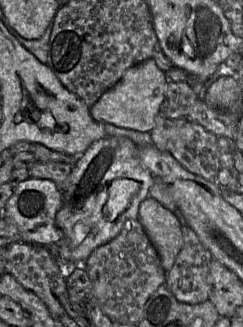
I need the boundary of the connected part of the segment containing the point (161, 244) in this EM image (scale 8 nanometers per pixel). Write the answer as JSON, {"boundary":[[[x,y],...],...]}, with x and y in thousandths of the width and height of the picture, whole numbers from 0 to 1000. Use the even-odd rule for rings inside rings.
{"boundary":[[[609,602],[572,633],[568,676],[646,765],[675,826],[695,832],[749,761],[749,694],[728,667]]]}

